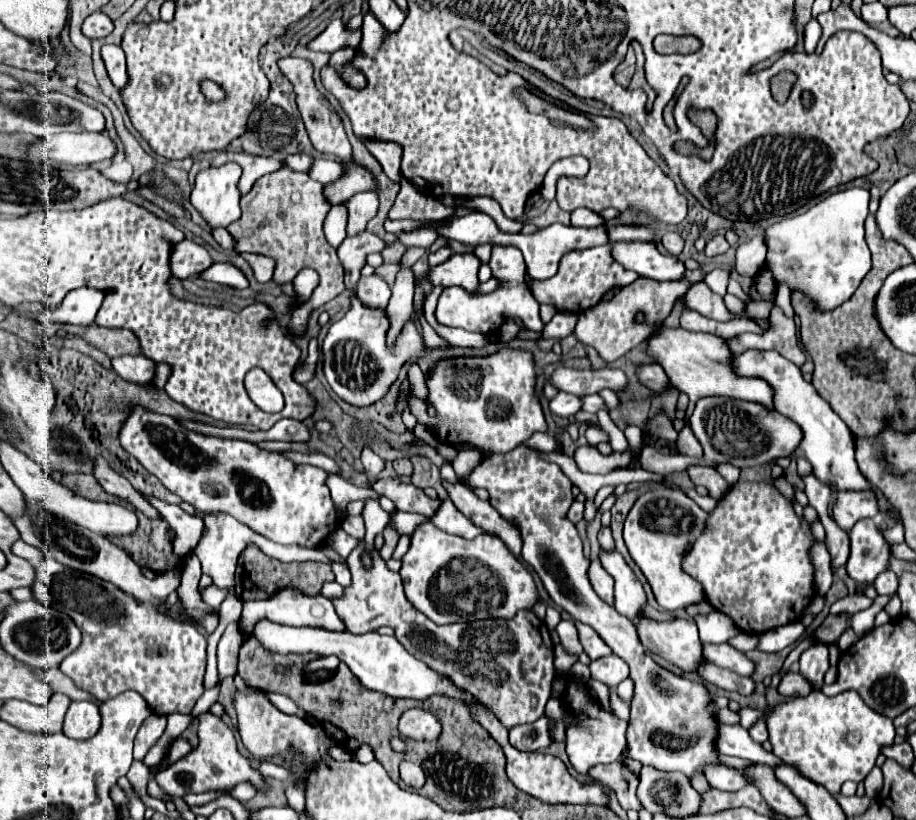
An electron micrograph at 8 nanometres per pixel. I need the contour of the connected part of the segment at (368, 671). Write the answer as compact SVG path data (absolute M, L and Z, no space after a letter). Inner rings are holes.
M261 620L253 634L257 640L271 652L277 654L305 654L305 652L317 652L321 656L339 656L341 662L349 666L349 670L361 680L363 686L389 694L393 698L415 698L425 700L433 694L445 694L457 700L463 700L469 706L469 700L473 698L469 692L457 688L449 678L439 676L433 672L427 664L411 656L395 636L380 635L376 631L361 635L353 635L351 632L323 632L321 628L291 628L281 624L271 624ZM367 678L373 678L373 682L367 682Z

